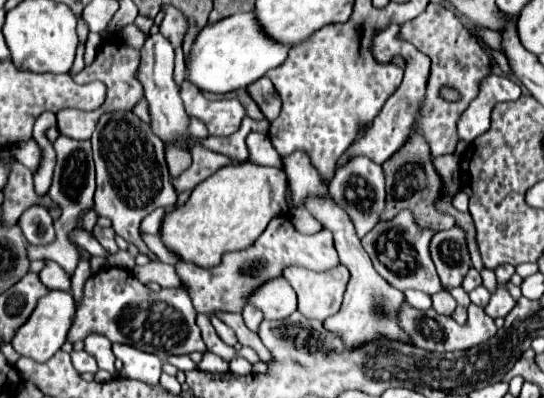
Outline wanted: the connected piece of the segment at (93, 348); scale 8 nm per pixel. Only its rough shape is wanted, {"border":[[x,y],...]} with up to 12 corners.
{"border":[[92,334],[84,340],[86,352],[96,358],[100,370],[118,376],[112,342]]}

